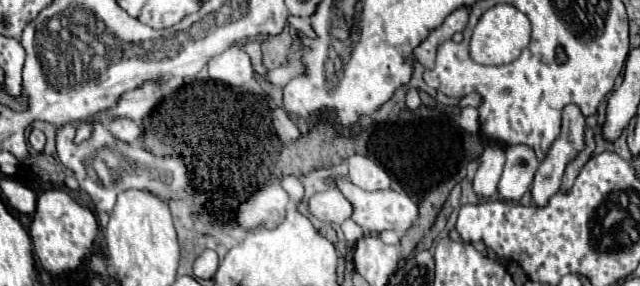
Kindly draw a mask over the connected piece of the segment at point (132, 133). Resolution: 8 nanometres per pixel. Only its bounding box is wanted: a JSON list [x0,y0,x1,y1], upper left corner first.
[107,119,141,143]

